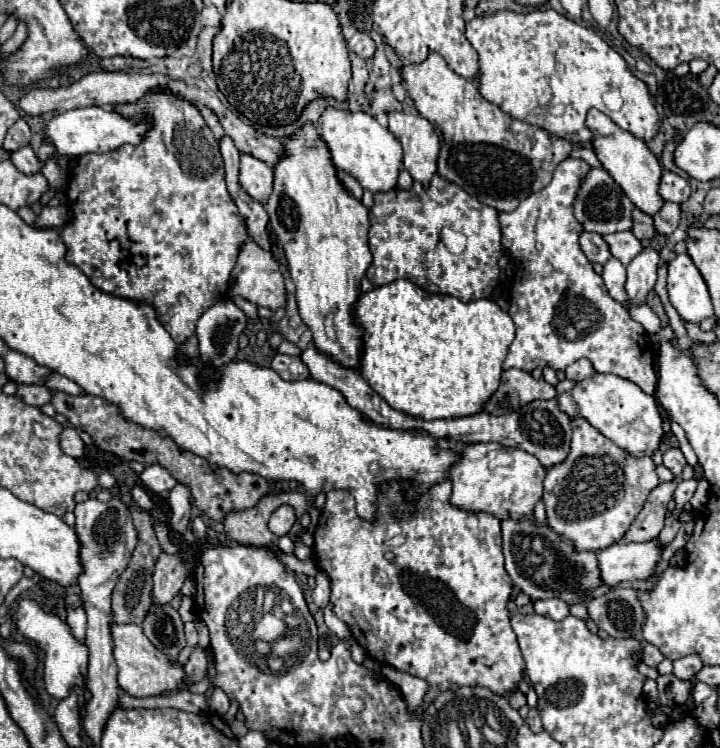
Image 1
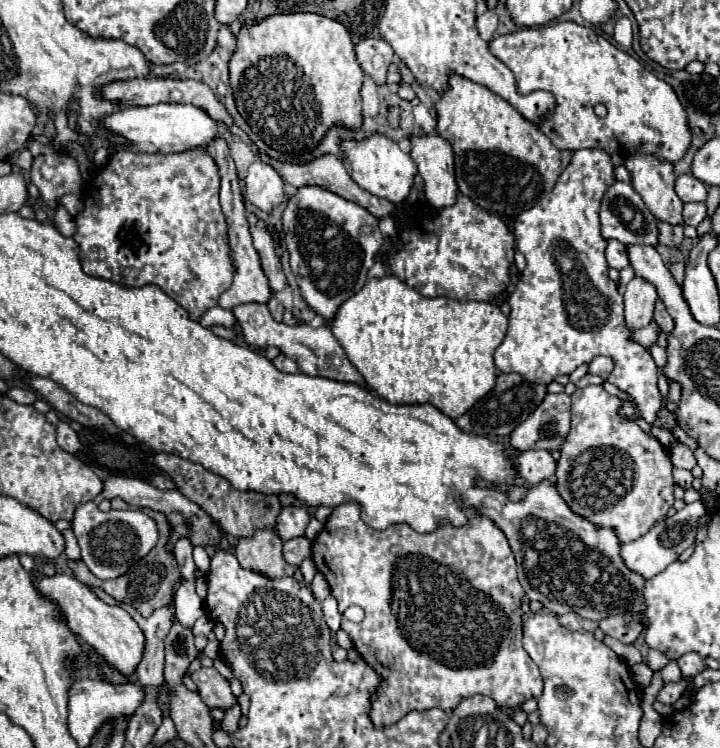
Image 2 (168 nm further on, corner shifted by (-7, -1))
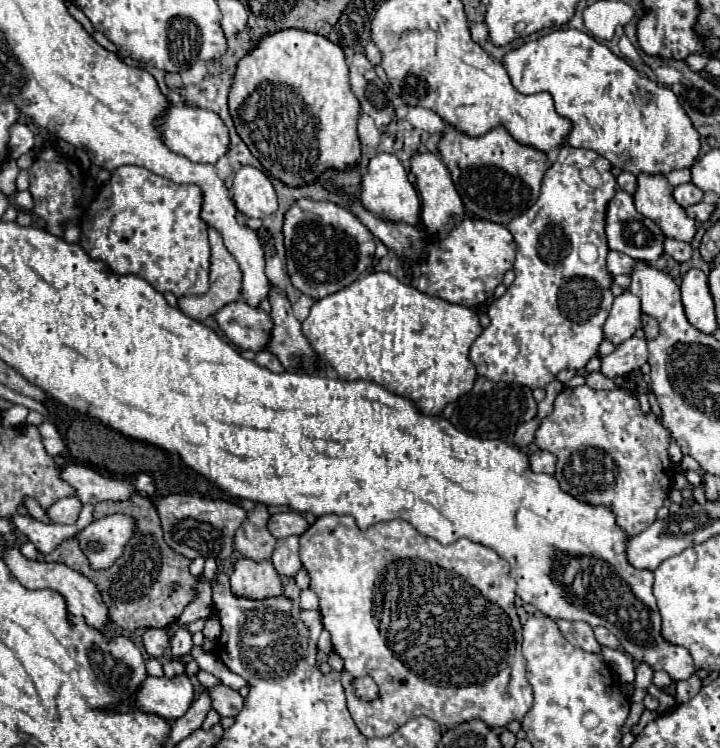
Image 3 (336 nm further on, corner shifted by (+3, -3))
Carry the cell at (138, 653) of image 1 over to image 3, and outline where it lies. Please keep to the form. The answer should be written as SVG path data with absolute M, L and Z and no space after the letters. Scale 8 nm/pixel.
M8 548L4 552L4 560L8 564L8 568L12 570L12 574L18 578L18 582L26 588L52 588L56 592L60 592L66 600L66 610L68 610L68 616L82 616L86 620L86 624L94 630L102 630L112 624L110 616L108 616L108 610L106 610L106 604L102 602L102 596L98 594L98 588L88 580L84 578L80 572L68 568L66 564L58 564L58 562L32 562L32 560L26 560L18 548Z

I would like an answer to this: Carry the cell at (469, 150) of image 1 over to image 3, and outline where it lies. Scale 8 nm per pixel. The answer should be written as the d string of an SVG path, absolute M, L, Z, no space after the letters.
M446 124L438 142L438 152L452 174L464 208L478 218L498 224L508 224L538 200L544 172L552 166L546 152L516 142L504 126L496 126L474 138Z

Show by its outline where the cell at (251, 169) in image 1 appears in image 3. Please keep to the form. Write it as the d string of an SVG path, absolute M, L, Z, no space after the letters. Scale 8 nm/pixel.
M242 166L232 184L232 198L240 212L252 218L266 218L276 212L276 192L268 176L252 166Z

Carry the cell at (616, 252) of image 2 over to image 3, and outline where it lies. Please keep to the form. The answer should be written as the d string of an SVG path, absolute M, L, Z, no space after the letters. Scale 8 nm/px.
M610 250L608 252L608 258L606 258L606 268L612 276L618 276L618 274L630 274L632 272L632 266L634 266L634 260L626 254L618 254L616 250Z

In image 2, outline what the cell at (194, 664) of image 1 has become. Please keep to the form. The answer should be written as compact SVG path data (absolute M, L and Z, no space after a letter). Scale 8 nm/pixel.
M200 668L190 674L192 682L198 686L198 694L206 702L208 708L228 710L236 704L236 696L230 690L230 682L216 672L216 668Z

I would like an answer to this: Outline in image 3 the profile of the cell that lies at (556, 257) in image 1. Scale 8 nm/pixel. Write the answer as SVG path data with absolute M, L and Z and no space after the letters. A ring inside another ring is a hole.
M562 148L558 160L544 174L540 198L522 216L506 224L516 242L516 278L508 286L506 294L490 304L490 326L472 344L470 360L474 362L480 376L494 382L516 382L532 390L546 388L560 370L580 370L588 364L590 358L598 356L598 346L604 340L602 326L614 300L610 292L612 276L606 270L608 244L604 236L606 204L618 188L610 168L612 164L594 150ZM588 170L600 172L600 188L592 188L587 184Z

